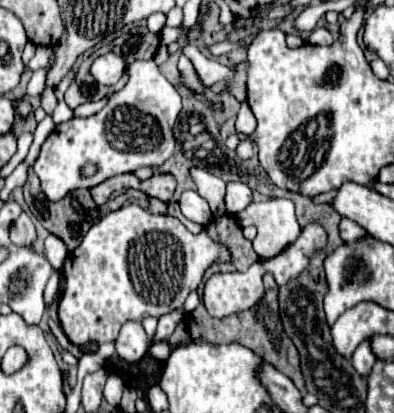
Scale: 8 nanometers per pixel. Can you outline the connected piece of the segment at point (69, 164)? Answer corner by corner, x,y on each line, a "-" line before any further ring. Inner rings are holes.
105,53
91,63
91,75
95,79
119,79
123,73
129,75
127,85
113,93
99,113
83,119
73,117
57,125
43,143
33,169
49,201
61,201
71,189
91,189
109,177
131,173
139,167
161,167
171,157
175,147
173,127
181,113
179,93
161,75
153,59
127,63
115,53
-
87,163
99,167
89,179
79,175
81,167

